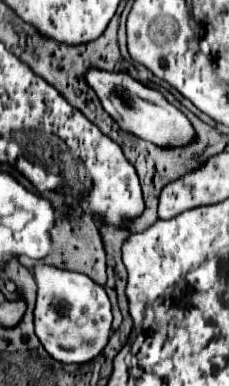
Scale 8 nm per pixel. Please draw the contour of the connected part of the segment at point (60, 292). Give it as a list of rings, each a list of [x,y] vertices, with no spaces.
[[[40,263],[34,267],[34,279],[38,283],[34,325],[36,325],[36,335],[44,345],[44,349],[60,363],[86,363],[98,357],[98,353],[102,353],[102,349],[108,345],[112,333],[112,305],[104,287],[96,285],[88,275]]]

